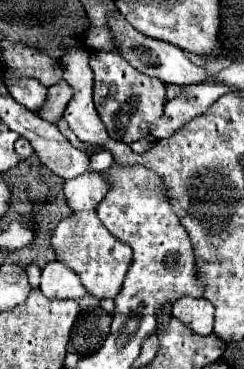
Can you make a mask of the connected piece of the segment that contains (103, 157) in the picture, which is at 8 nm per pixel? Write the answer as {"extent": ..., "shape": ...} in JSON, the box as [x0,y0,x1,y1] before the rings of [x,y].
{"extent":[89,150,113,172],"shape":[[[105,150],[94,153],[91,156],[89,171],[101,172],[109,168],[113,162],[113,157],[109,151]]]}

